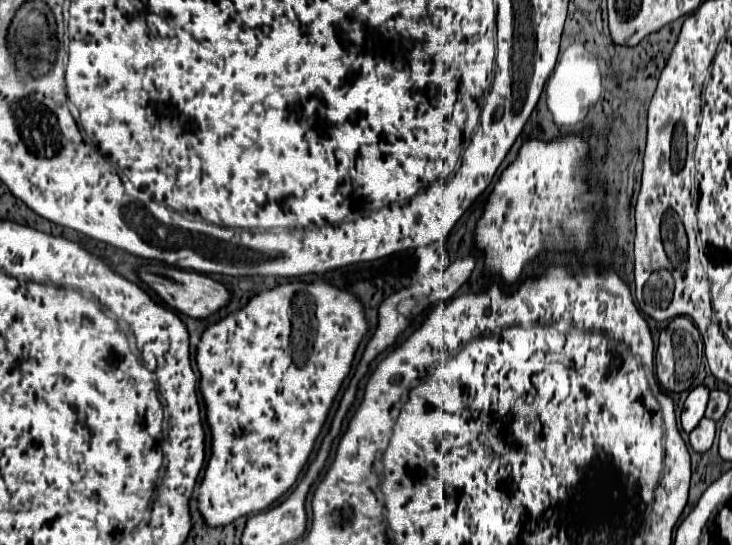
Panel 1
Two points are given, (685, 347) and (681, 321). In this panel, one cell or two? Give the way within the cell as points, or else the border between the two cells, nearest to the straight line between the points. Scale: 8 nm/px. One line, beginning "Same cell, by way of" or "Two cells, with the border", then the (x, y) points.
Same cell, by way of (687, 334)

